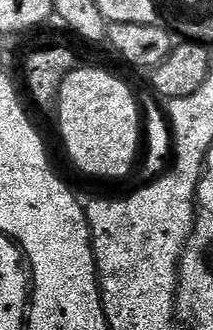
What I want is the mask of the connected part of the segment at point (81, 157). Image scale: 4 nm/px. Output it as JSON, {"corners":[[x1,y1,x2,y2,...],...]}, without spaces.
{"corners":[[78,66,65,80,59,101,59,117,63,120,72,156,77,156,78,162,85,164,88,172,102,172,105,180,111,182,123,179,132,170,137,160,137,143,143,140,143,116,137,113,137,100,132,90,119,77,101,68]]}

